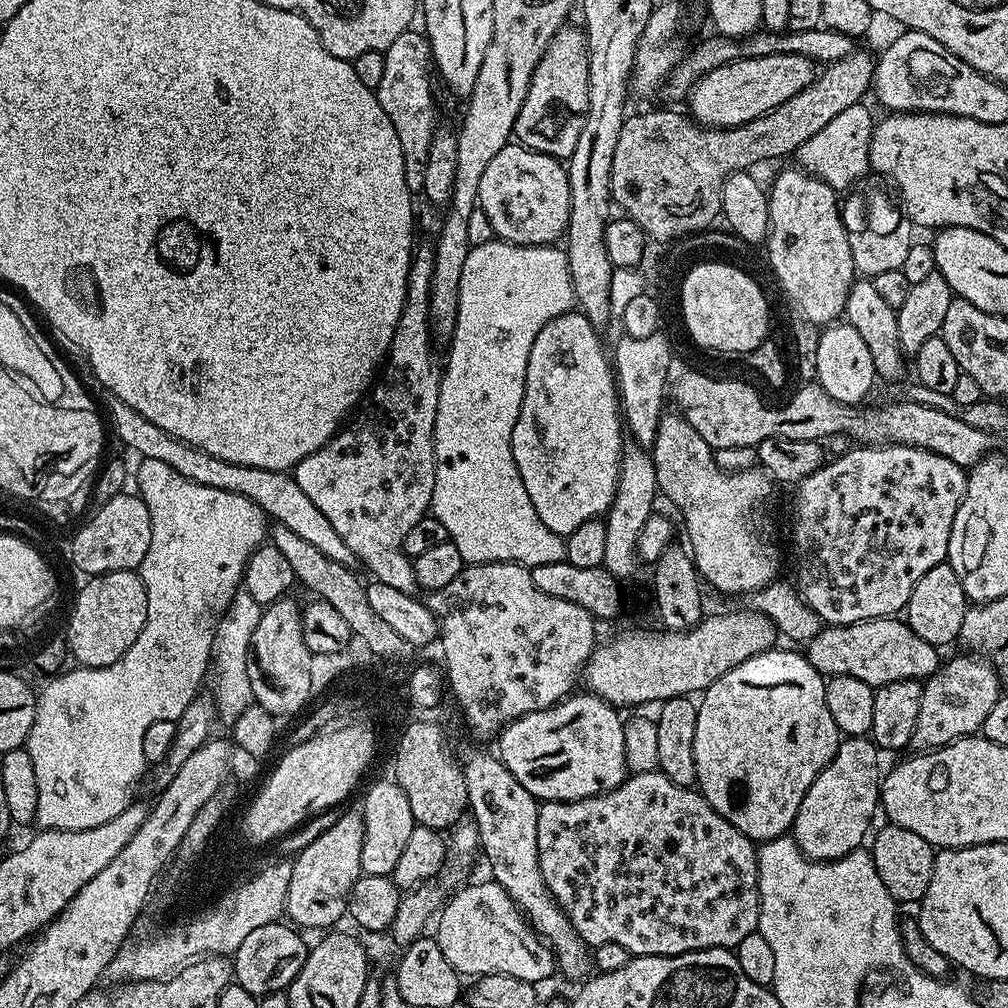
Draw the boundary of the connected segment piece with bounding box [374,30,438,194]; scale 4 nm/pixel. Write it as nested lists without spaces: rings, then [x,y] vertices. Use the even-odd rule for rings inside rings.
[[[409,30],[398,34],[394,42],[383,52],[386,58],[382,83],[374,89],[386,118],[394,125],[398,133],[398,142],[402,142],[402,162],[406,174],[406,186],[413,194],[423,193],[426,174],[426,154],[430,150],[432,136],[436,133],[436,100],[432,97],[432,80],[428,71],[433,71],[432,48],[423,31]]]

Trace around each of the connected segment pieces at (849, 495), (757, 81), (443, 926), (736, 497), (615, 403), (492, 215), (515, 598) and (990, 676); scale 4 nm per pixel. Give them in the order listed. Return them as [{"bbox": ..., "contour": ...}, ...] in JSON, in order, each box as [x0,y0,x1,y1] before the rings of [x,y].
[{"bbox":[792,444,967,625],"contour":[[[901,444],[852,446],[845,456],[829,459],[795,489],[792,548],[796,551],[794,584],[800,598],[825,625],[853,624],[903,613],[918,578],[947,561],[954,514],[958,514],[967,485],[965,469],[925,448]]]},{"bbox":[691,53,814,128],"contour":[[[778,53],[769,56],[746,56],[718,70],[710,70],[692,87],[691,119],[710,128],[737,128],[794,98],[814,79],[813,61],[798,53]]]},{"bbox":[434,881,555,986],"contour":[[[496,881],[459,887],[440,910],[437,922],[434,939],[450,966],[462,976],[506,974],[536,986],[539,980],[555,975],[552,949],[533,931],[523,912]]]},{"bbox":[650,414,780,594],"contour":[[[664,414],[660,417],[660,425],[657,430],[656,441],[653,442],[650,449],[652,453],[652,461],[654,462],[654,470],[658,474],[658,486],[660,487],[659,495],[664,496],[684,515],[684,528],[688,531],[688,540],[692,543],[690,547],[690,555],[692,561],[696,564],[696,571],[700,574],[700,579],[705,585],[713,584],[720,592],[745,592],[751,594],[760,591],[761,588],[768,587],[777,579],[776,576],[780,572],[780,548],[776,545],[776,528],[772,525],[772,495],[778,491],[777,485],[771,476],[759,467],[753,466],[743,472],[724,472],[714,462],[712,457],[713,448],[704,441],[702,434],[698,434],[698,430],[694,430],[694,426],[690,426],[690,422],[686,422],[684,417],[679,414]]]},{"bbox":[512,312,626,538],"contour":[[[564,312],[546,322],[530,346],[530,362],[526,362],[526,382],[522,410],[512,435],[512,453],[522,474],[526,494],[538,510],[538,518],[554,534],[567,538],[582,522],[595,520],[607,513],[618,482],[620,455],[624,452],[626,432],[622,427],[617,379],[610,356],[604,353],[597,325],[589,322],[583,312]]]},{"bbox":[478,142,570,246],"contour":[[[510,142],[486,166],[482,173],[482,186],[478,186],[480,195],[478,206],[490,218],[496,236],[511,244],[522,246],[552,246],[565,235],[570,222],[570,182],[567,167],[555,160],[550,154],[534,152],[519,142]]]},{"bbox":[427,562,598,737],"contour":[[[490,562],[489,564],[469,564],[454,578],[454,582],[442,586],[442,590],[427,593],[428,609],[434,613],[438,621],[438,645],[444,651],[443,671],[446,673],[446,684],[450,689],[450,696],[456,699],[464,720],[480,736],[495,737],[507,724],[514,723],[531,712],[549,708],[551,704],[559,704],[573,691],[572,683],[577,683],[578,670],[583,669],[584,663],[590,658],[592,649],[598,643],[596,637],[597,621],[582,606],[574,606],[574,602],[566,602],[562,598],[550,598],[550,594],[542,594],[538,586],[534,586],[532,573],[523,564],[507,564],[506,562]]]},{"bbox":[911,654,1002,750],"contour":[[[963,654],[953,660],[945,659],[936,672],[923,681],[922,710],[918,710],[918,726],[914,730],[911,747],[931,750],[979,733],[986,722],[986,714],[994,710],[994,702],[1002,695],[1000,675],[987,660],[975,654]]]}]

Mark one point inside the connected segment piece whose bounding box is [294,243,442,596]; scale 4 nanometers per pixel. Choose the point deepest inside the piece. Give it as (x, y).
(366, 479)

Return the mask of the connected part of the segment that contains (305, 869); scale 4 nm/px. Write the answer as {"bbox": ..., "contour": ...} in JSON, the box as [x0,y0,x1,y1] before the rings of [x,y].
{"bbox":[286,811,364,930],"contour":[[[359,811],[340,816],[329,828],[324,828],[291,861],[292,873],[286,894],[286,916],[297,929],[328,930],[348,911],[348,895],[354,882],[362,875],[362,838],[364,817]]]}

